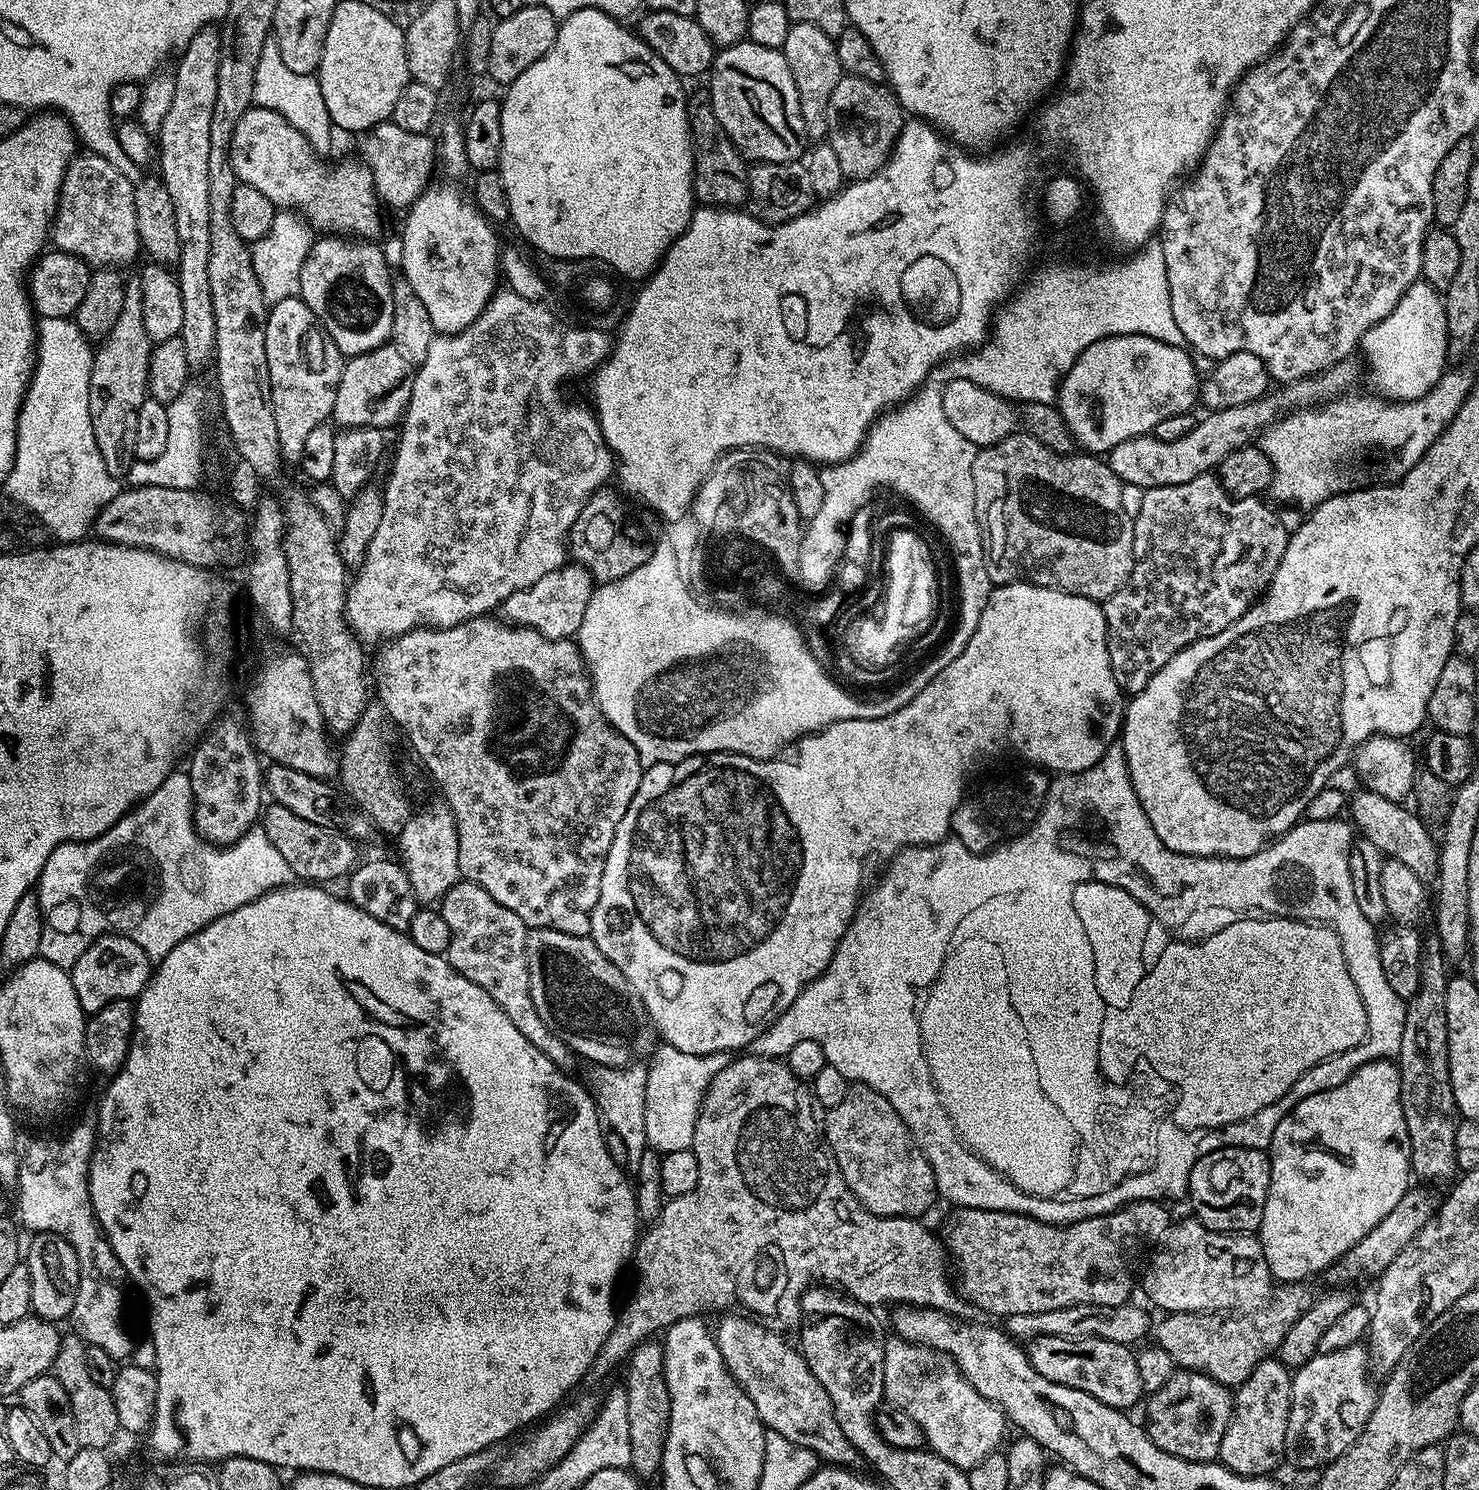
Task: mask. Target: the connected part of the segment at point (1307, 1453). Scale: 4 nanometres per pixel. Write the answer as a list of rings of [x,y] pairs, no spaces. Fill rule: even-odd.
[[[1363,1343],[1346,1346],[1346,1350],[1319,1353],[1314,1358],[1310,1358],[1310,1362],[1295,1369],[1292,1378],[1290,1418],[1286,1422],[1284,1460],[1287,1463],[1292,1463],[1296,1468],[1320,1470],[1333,1464],[1351,1444],[1356,1443],[1370,1414],[1376,1408],[1378,1392],[1375,1387],[1372,1389],[1372,1384],[1368,1381],[1368,1372],[1370,1373],[1370,1357]]]

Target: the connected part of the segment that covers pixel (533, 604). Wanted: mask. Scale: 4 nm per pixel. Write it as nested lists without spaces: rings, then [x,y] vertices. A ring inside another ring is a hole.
[[[568,562],[564,567],[538,578],[534,586],[510,594],[510,598],[503,602],[502,612],[517,626],[538,630],[551,640],[565,640],[579,633],[582,614],[586,614],[586,602],[590,602],[593,587],[594,581],[588,569],[582,564]]]

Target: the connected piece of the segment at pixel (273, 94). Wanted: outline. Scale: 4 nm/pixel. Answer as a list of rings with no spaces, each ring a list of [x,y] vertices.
[[[274,38],[268,39],[266,46],[262,46],[254,101],[261,108],[269,108],[282,114],[282,118],[286,118],[290,126],[294,126],[307,138],[315,152],[328,154],[331,150],[334,125],[330,110],[326,110],[326,98],[322,98],[319,79],[315,75],[294,74],[294,70],[288,69],[286,62],[282,62],[282,50],[278,50],[278,42]]]

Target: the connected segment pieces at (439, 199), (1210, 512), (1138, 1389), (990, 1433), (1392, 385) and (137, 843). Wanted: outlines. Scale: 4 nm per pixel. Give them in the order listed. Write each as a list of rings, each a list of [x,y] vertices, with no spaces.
[[[429,184],[405,216],[408,217],[404,220],[404,241],[400,244],[400,260],[404,263],[403,279],[414,286],[414,294],[418,294],[422,306],[426,306],[437,333],[451,334],[466,330],[466,326],[470,326],[470,322],[474,322],[478,314],[486,310],[498,291],[496,280],[498,284],[502,244],[496,241],[496,232],[492,229],[495,227],[476,207],[469,193],[465,189],[463,192],[456,184]]]
[[[1216,474],[1190,478],[1190,482],[1182,482],[1178,486],[1158,486],[1145,491],[1142,498],[1142,510],[1138,510],[1138,514],[1132,522],[1132,533],[1134,534],[1132,573],[1128,583],[1123,584],[1110,599],[1103,601],[1102,604],[1108,627],[1110,666],[1121,693],[1135,694],[1142,691],[1150,682],[1150,678],[1154,678],[1154,674],[1158,674],[1158,670],[1162,670],[1162,666],[1166,666],[1166,662],[1170,662],[1170,658],[1174,658],[1174,654],[1181,652],[1187,644],[1218,634],[1222,630],[1226,630],[1226,626],[1238,622],[1238,618],[1242,618],[1242,614],[1248,612],[1261,593],[1272,583],[1274,574],[1282,562],[1282,554],[1286,550],[1290,534],[1280,525],[1279,515],[1275,511],[1271,512],[1262,501],[1263,499],[1255,496],[1241,496],[1239,498],[1229,496],[1228,491],[1220,485],[1220,477]]]
[[[1036,1336],[1027,1341],[1028,1360],[1042,1374],[1042,1378],[1050,1378],[1050,1382],[1058,1382],[1062,1386],[1070,1386],[1074,1390],[1082,1390],[1098,1402],[1106,1402],[1106,1406],[1121,1410],[1132,1410],[1145,1395],[1142,1378],[1138,1378],[1138,1362],[1136,1352],[1129,1345],[1110,1342],[1097,1336]]]
[[[898,1335],[885,1339],[884,1342],[884,1394],[887,1403],[902,1406],[924,1435],[925,1445],[936,1452],[946,1462],[954,1462],[954,1466],[962,1469],[973,1468],[986,1454],[997,1451],[1001,1447],[1000,1439],[1004,1436],[1006,1417],[999,1404],[990,1402],[974,1390],[968,1379],[957,1366],[956,1359],[940,1352],[936,1348],[927,1348],[924,1344],[915,1344],[910,1340],[903,1340]]]
[[[1417,282],[1410,285],[1402,294],[1398,306],[1386,318],[1370,330],[1360,340],[1359,351],[1364,352],[1364,360],[1368,363],[1366,368],[1366,380],[1372,383],[1371,391],[1377,397],[1386,400],[1417,400],[1422,398],[1430,389],[1440,381],[1440,377],[1446,371],[1448,358],[1448,331],[1446,330],[1446,310],[1444,309],[1444,297],[1437,289],[1426,283]]]
[[[187,771],[171,772],[154,794],[141,800],[106,834],[93,840],[69,840],[46,858],[46,866],[36,883],[36,895],[43,914],[40,956],[52,964],[70,970],[84,951],[99,936],[128,936],[146,950],[149,960],[159,962],[186,938],[201,932],[206,925],[254,902],[274,888],[293,883],[286,858],[278,854],[274,842],[263,830],[253,830],[227,846],[208,843],[192,821],[192,791]]]

